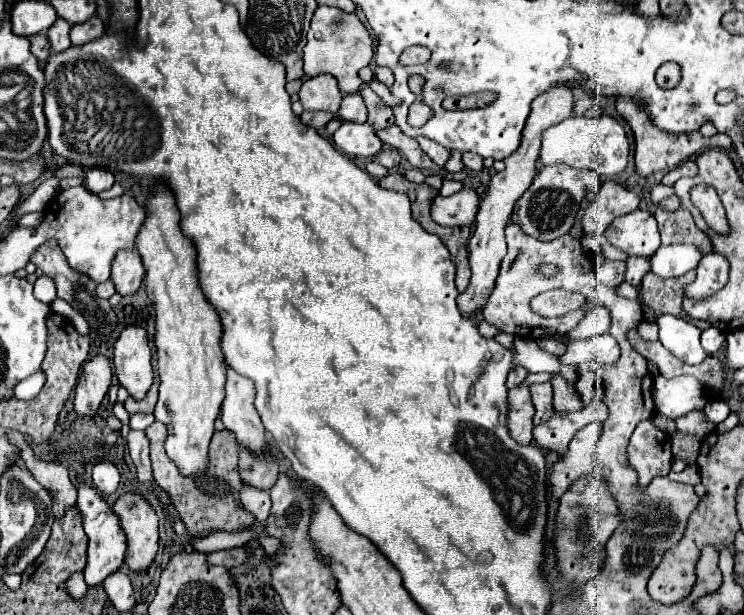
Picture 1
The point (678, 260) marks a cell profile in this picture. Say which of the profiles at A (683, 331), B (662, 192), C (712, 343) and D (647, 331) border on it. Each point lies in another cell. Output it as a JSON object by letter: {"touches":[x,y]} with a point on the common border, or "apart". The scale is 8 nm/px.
{"A":"apart","B":"apart","C":"apart","D":"apart"}

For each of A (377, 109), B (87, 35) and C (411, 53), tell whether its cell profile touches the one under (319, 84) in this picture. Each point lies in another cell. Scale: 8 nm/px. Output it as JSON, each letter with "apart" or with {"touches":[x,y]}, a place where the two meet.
{"A":"apart","B":"apart","C":"apart"}

